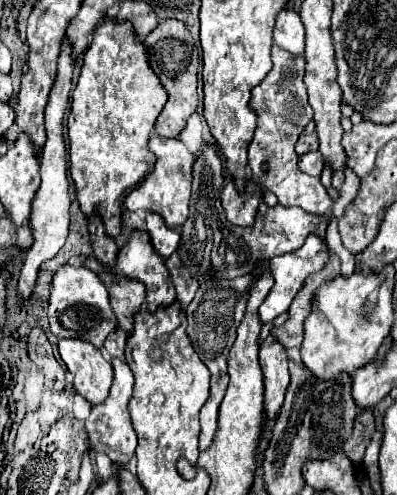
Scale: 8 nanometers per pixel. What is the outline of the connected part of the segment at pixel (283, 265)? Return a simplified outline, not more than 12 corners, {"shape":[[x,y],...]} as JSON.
{"shape":[[315,234],[299,250],[273,256],[271,292],[259,320],[273,322],[289,310],[305,278],[329,258]]}

